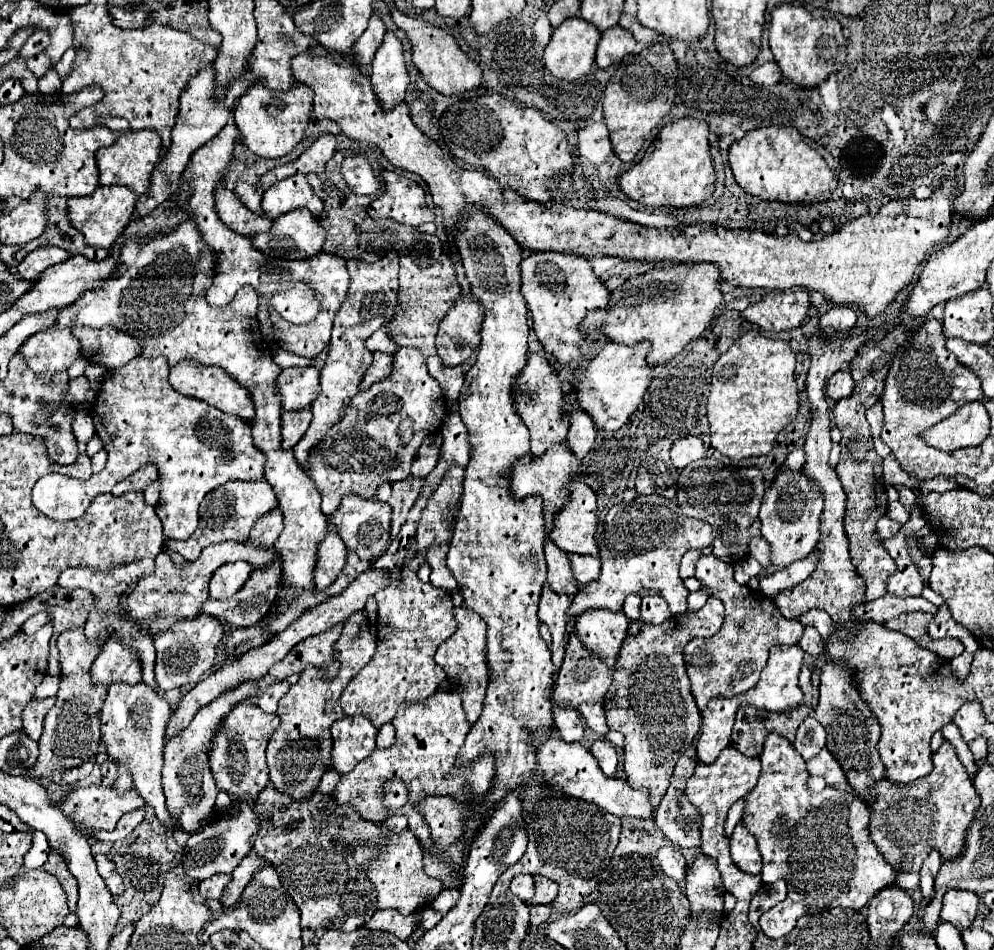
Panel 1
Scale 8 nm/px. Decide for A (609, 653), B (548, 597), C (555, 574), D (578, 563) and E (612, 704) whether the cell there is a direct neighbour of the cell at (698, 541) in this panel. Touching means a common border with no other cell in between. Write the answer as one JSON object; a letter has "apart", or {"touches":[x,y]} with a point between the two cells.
{"A":{"touches":[593,609]},"B":{"touches":[566,619]},"C":{"touches":[576,592]},"D":{"touches":[599,575]},"E":{"touches":[679,613]}}

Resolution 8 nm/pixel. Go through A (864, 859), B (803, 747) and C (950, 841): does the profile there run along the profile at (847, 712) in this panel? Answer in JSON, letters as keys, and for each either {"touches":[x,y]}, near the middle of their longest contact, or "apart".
{"A":{"touches":[857,794]},"B":{"touches":[822,727]},"C":{"touches":[874,786]}}

